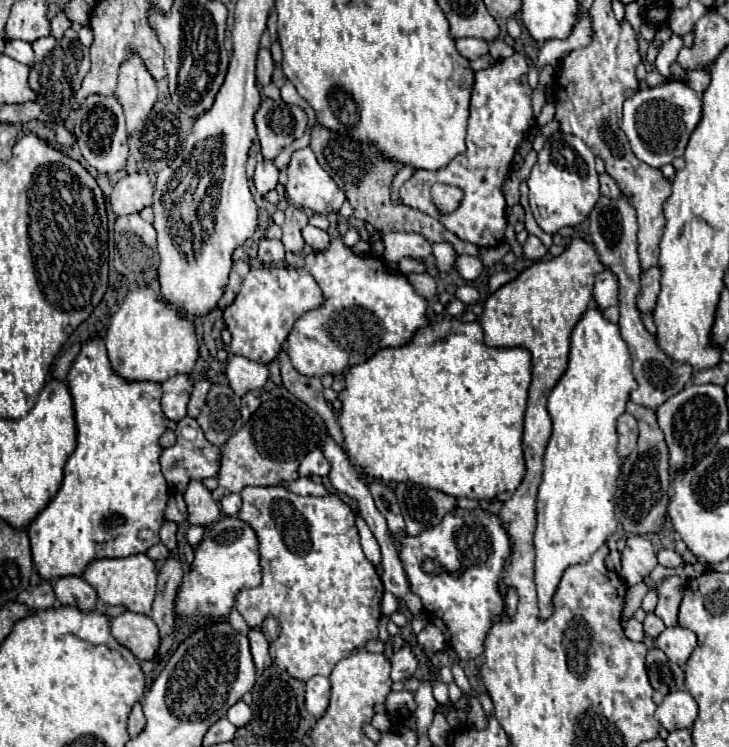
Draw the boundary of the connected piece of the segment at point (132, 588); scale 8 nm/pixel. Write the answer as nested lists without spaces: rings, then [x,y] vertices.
[[[132,555],[124,559],[96,559],[84,571],[84,579],[96,589],[98,599],[104,605],[118,605],[142,615],[150,615],[156,593],[156,575],[156,565],[146,555]]]

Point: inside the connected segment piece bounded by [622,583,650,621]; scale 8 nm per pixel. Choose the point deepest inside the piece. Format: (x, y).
(634, 595)

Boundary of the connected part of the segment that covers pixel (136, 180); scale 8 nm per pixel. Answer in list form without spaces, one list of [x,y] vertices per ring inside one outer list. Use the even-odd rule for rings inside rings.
[[[128,175],[114,185],[110,195],[110,205],[116,215],[140,213],[152,203],[154,185],[148,175]]]

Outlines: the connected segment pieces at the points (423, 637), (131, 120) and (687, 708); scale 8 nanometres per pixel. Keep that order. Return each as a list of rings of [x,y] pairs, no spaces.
[[[428,623],[422,633],[416,635],[416,641],[422,649],[428,649],[428,651],[444,651],[446,649],[446,639],[442,635],[442,631],[438,627],[434,627],[432,623]]]
[[[134,51],[120,65],[116,97],[120,99],[120,103],[124,107],[128,133],[140,131],[146,115],[150,113],[150,109],[156,103],[158,91],[156,91],[154,77],[148,73],[144,61]]]
[[[672,691],[656,709],[656,719],[666,731],[690,729],[698,717],[698,705],[686,691]]]

